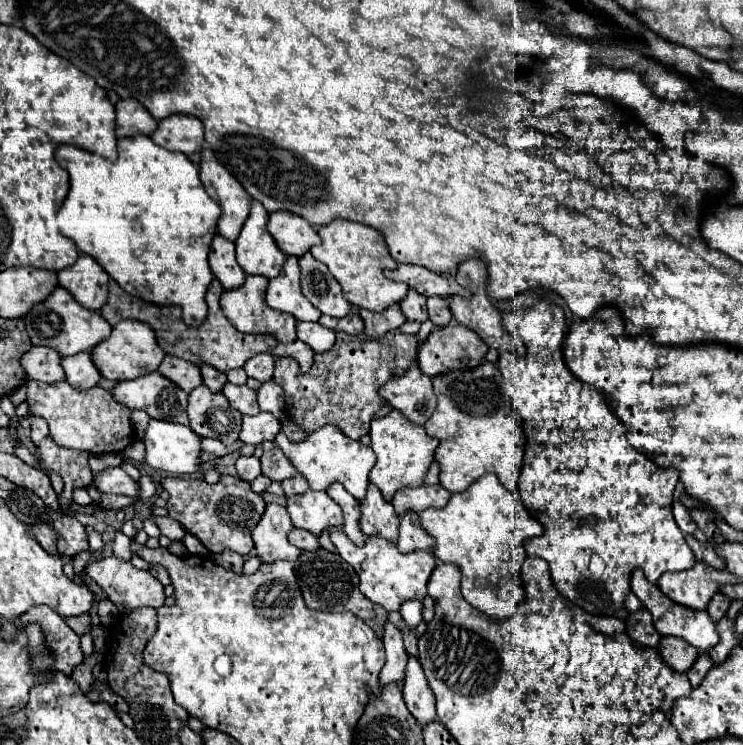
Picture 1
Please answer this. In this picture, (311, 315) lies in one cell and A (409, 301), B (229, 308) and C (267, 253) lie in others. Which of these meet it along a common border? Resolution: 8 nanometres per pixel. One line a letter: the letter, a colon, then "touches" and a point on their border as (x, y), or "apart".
A: apart
B: touches (273, 307)
C: touches (281, 269)

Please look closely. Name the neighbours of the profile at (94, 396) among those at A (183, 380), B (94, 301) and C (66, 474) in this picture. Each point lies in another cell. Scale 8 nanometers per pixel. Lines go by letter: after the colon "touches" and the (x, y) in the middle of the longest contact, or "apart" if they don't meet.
A: apart
B: apart
C: touches (54, 439)

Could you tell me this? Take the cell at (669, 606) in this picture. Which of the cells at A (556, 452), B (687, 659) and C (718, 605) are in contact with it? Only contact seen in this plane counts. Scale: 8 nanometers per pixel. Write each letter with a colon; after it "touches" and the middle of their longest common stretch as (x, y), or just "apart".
A: touches (644, 575)
B: touches (683, 641)
C: touches (710, 616)

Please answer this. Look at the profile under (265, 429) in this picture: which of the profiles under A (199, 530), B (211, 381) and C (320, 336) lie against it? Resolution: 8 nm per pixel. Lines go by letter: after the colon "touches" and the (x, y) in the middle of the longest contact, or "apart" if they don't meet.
A: apart
B: apart
C: apart

